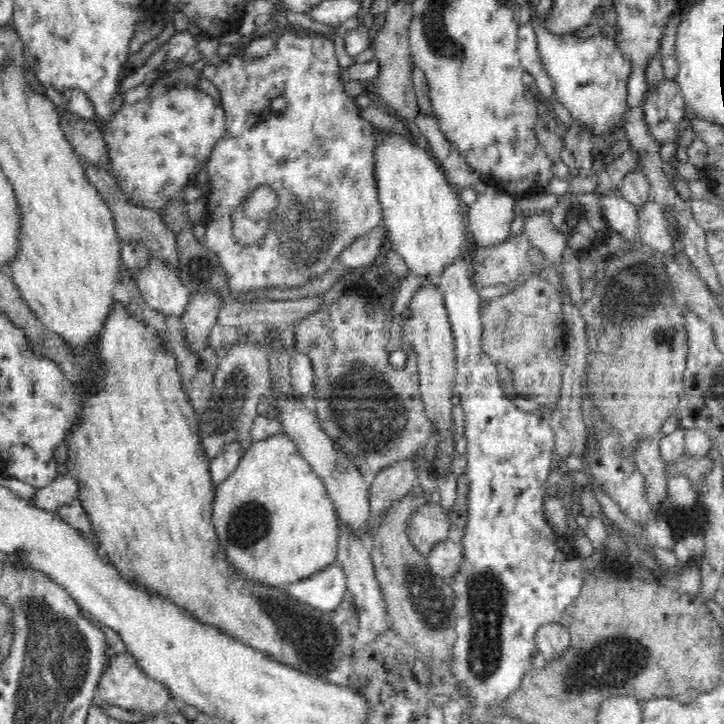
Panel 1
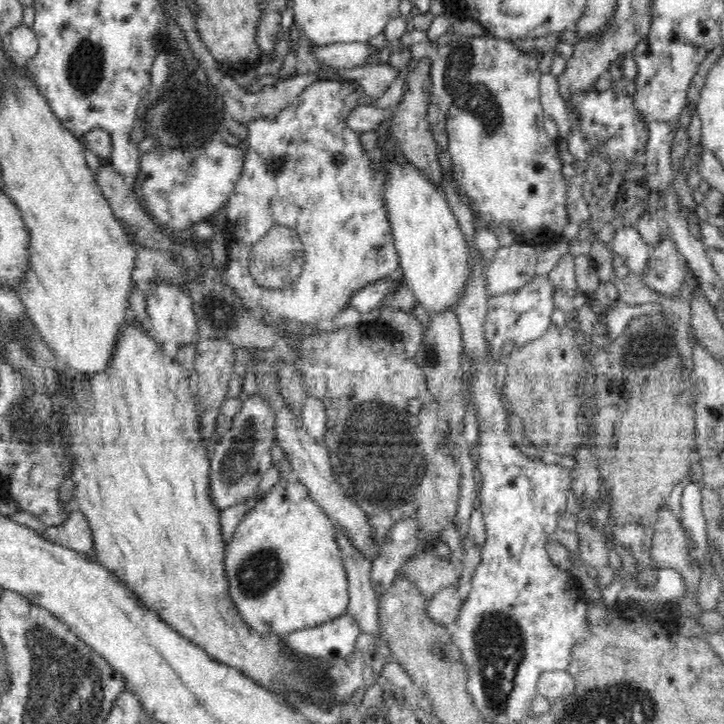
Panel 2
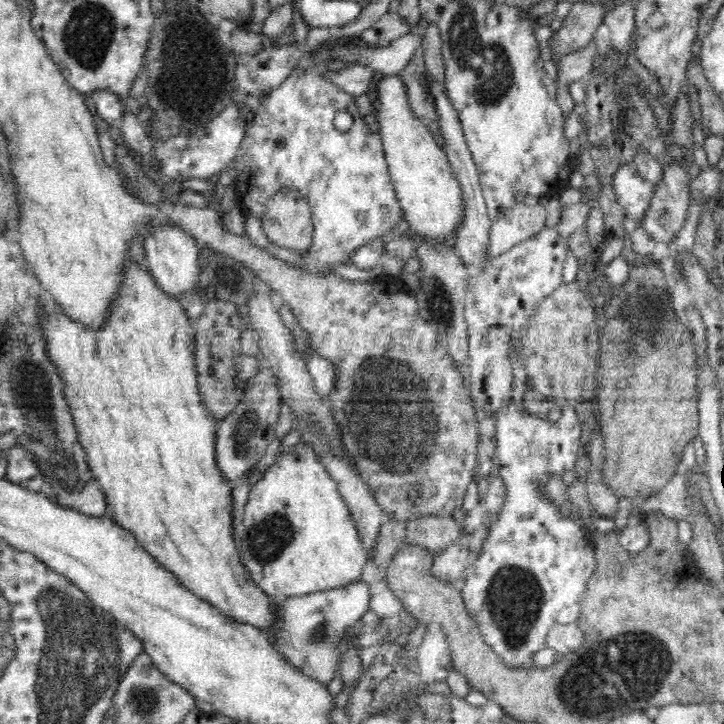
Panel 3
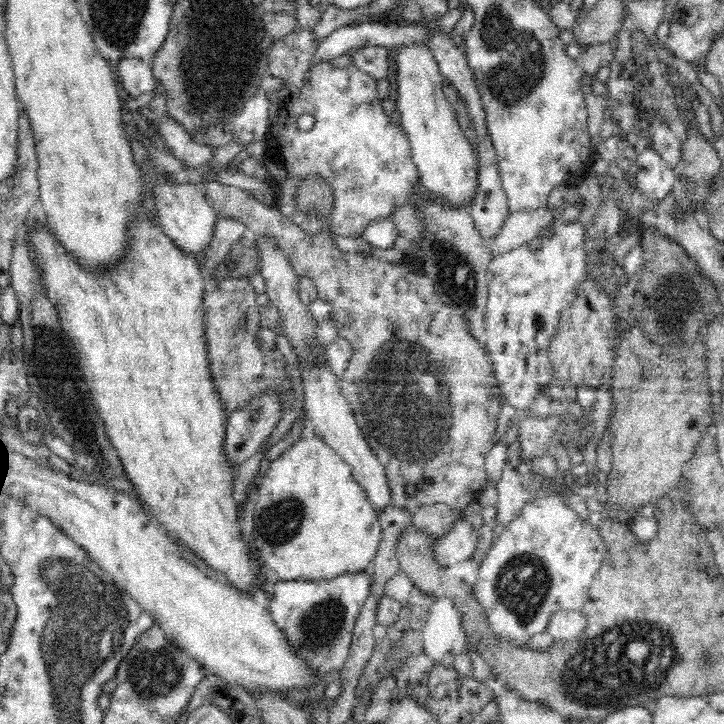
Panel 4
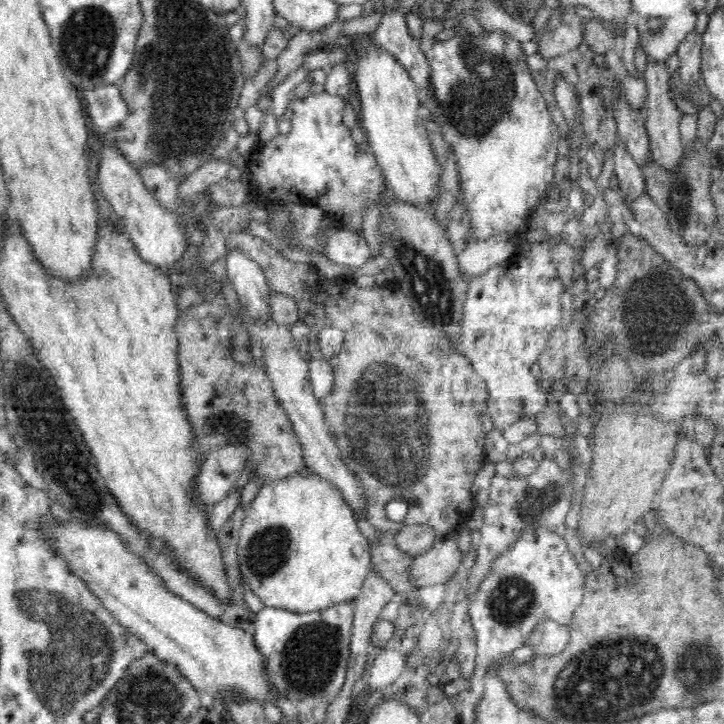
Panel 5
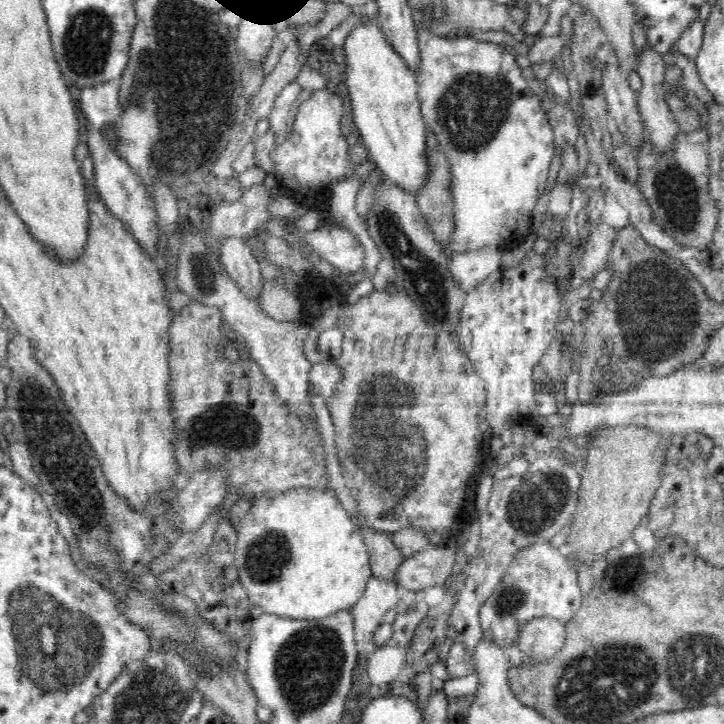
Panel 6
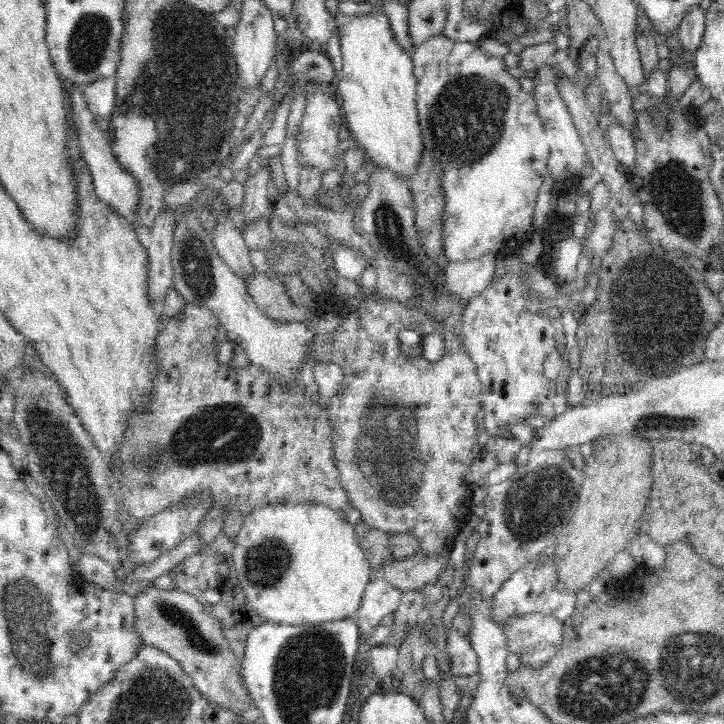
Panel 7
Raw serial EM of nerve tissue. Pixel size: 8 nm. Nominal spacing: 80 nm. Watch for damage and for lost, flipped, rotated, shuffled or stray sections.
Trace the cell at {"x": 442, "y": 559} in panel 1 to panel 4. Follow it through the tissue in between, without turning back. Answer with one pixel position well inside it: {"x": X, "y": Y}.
{"x": 458, "y": 546}

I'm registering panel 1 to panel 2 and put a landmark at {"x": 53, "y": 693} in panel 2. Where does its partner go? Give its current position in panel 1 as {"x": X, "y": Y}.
{"x": 43, "y": 656}

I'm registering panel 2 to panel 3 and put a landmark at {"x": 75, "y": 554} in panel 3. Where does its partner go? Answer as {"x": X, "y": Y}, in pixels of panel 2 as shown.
{"x": 61, "y": 591}

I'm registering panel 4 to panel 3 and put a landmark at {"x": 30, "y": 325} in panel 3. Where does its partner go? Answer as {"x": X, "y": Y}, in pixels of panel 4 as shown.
{"x": 51, "y": 293}

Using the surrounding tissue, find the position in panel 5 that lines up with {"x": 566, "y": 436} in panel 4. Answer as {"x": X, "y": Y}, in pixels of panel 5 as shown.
{"x": 550, "y": 450}

